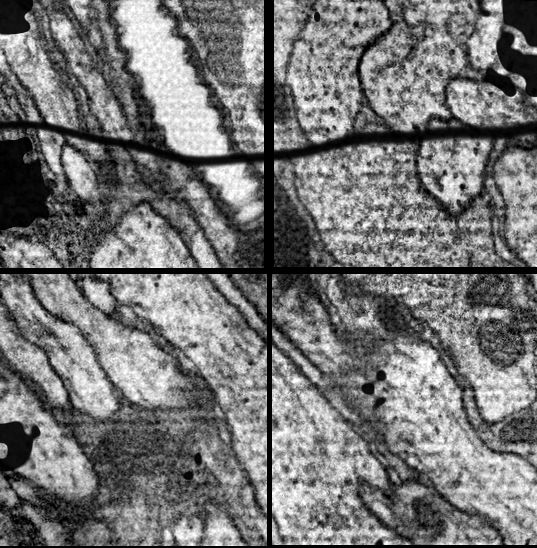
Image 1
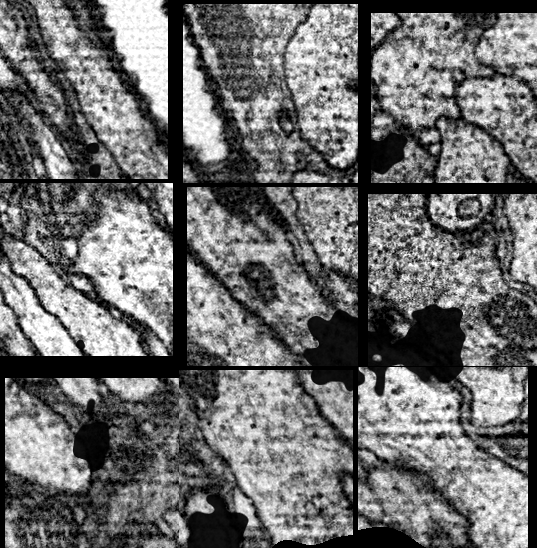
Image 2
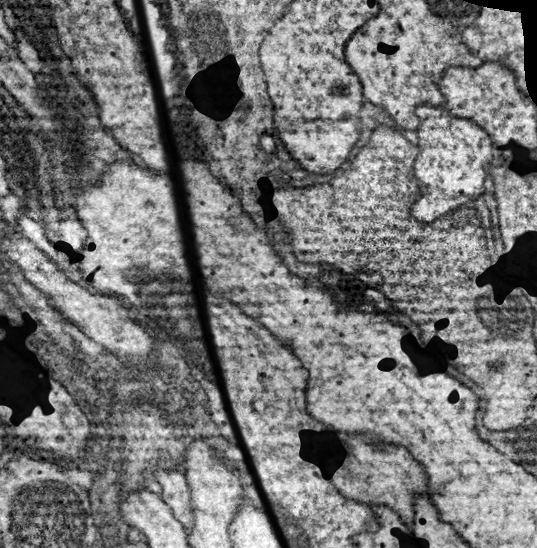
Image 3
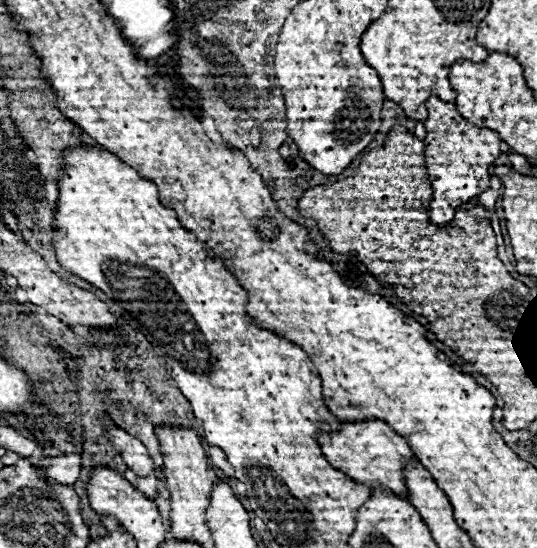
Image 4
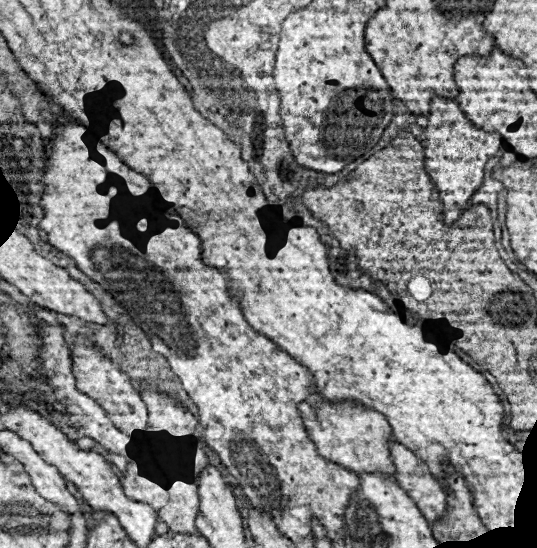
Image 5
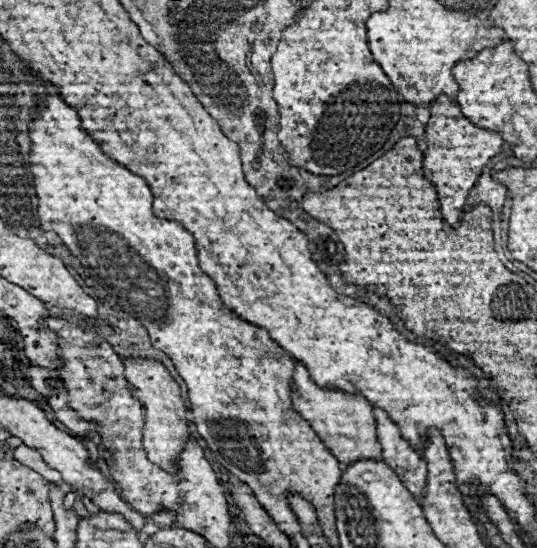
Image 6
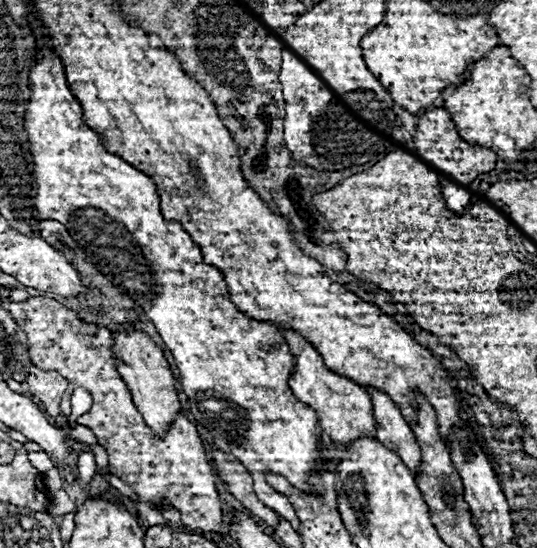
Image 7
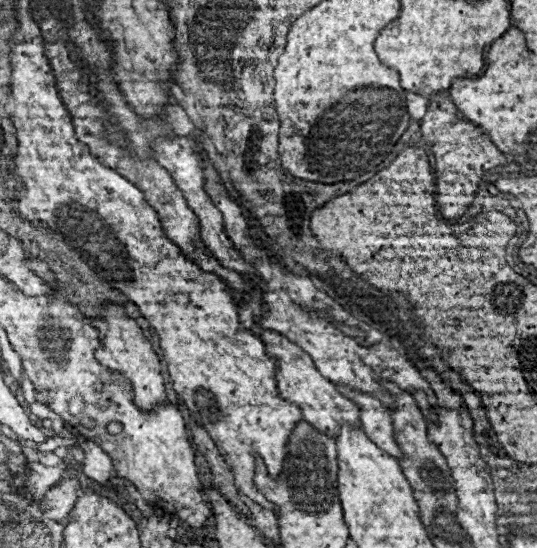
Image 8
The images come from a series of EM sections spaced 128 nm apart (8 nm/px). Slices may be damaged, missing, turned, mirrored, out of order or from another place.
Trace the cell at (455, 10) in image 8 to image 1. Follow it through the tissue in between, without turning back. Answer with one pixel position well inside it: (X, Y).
(404, 77)

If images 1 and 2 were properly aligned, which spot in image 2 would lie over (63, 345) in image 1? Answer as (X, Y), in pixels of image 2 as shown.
(58, 345)

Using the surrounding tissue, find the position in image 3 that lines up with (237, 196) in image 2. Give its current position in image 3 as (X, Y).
(206, 200)

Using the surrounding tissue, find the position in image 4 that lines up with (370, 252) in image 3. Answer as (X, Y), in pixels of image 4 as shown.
(380, 249)

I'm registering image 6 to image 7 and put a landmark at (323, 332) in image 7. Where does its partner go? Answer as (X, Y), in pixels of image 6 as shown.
(315, 341)

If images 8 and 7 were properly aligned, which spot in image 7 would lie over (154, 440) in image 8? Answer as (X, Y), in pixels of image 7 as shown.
(157, 436)

